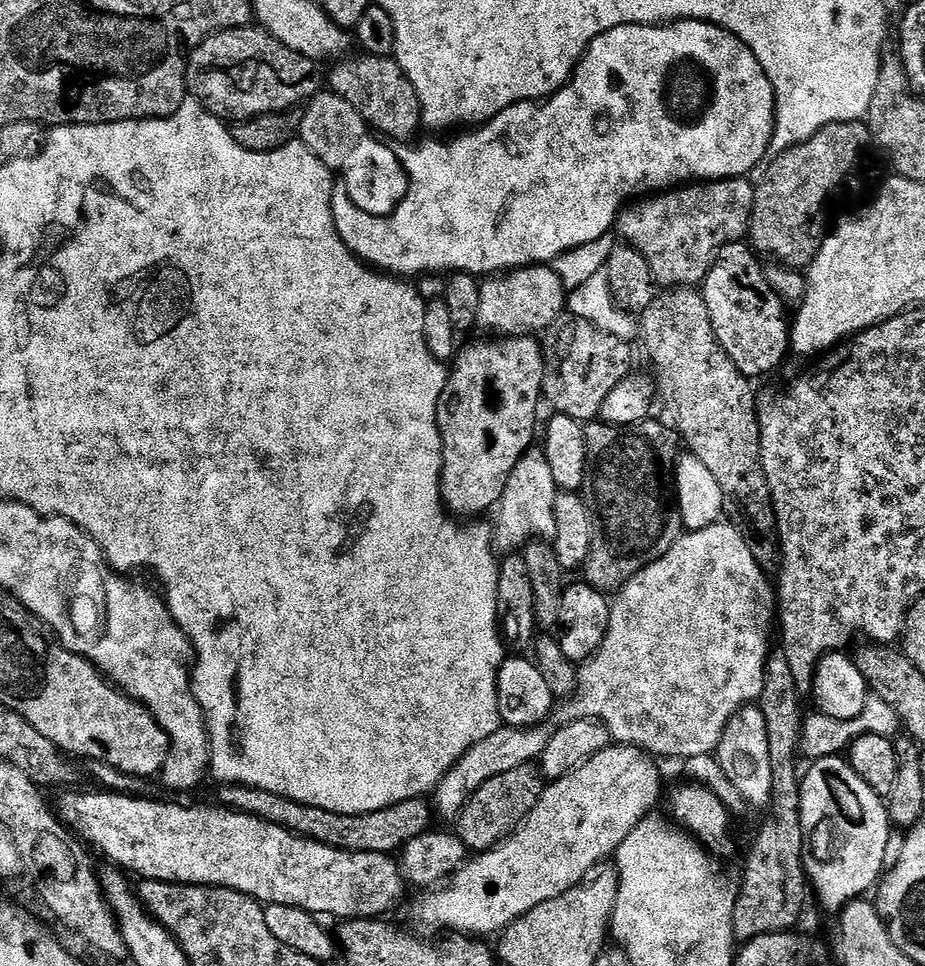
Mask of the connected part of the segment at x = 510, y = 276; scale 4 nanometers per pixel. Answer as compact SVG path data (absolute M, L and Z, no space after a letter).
M529 266L485 279L480 285L476 328L493 328L501 337L543 333L566 308L566 287L552 268Z

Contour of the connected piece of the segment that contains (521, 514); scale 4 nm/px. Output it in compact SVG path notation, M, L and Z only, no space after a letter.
M533 446L528 449L514 466L510 478L506 482L506 490L502 490L500 503L494 509L494 547L497 553L512 554L523 549L533 538L551 538L556 534L554 506L558 489L554 482L554 473L550 470L550 462L543 447Z

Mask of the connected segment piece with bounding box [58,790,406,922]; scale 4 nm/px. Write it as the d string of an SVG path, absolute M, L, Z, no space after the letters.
M65 791L64 797L58 804L58 815L65 825L74 829L75 835L89 849L101 848L104 856L115 867L125 873L137 872L137 877L145 880L160 880L164 884L211 884L214 888L232 888L236 892L246 894L250 898L259 900L261 905L277 904L278 906L294 906L307 912L315 914L317 917L341 916L341 921L366 920L369 918L380 918L391 910L396 899L403 894L406 889L406 881L402 875L402 868L399 863L392 861L393 857L386 852L347 852L334 846L326 846L317 840L308 840L305 836L296 836L288 832L282 826L274 826L265 820L254 818L245 812L235 812L232 808L217 806L212 804L163 804L160 800L135 800L132 796L111 796L108 792L92 792L89 796L75 796L75 791Z

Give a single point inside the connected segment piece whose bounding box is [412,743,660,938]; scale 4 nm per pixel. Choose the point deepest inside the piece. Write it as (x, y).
(579, 821)

